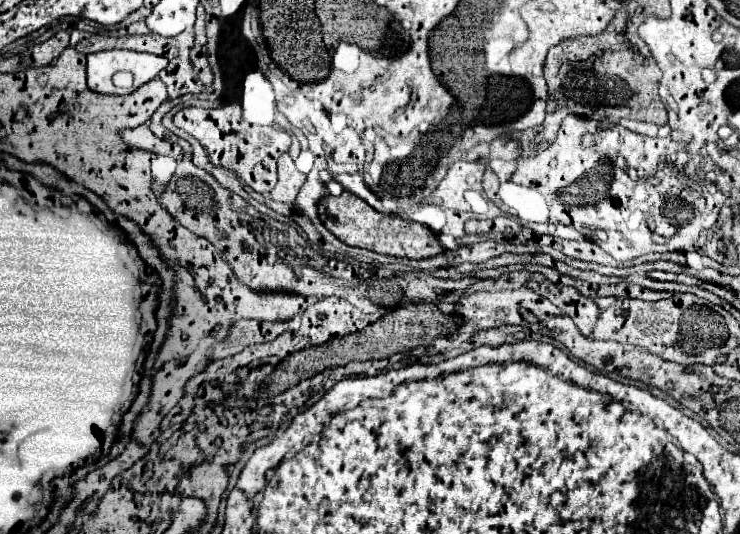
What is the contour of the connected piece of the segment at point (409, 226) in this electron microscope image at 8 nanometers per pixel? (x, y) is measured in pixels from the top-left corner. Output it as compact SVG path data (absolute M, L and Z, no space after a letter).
M342 192L340 196L324 196L318 202L318 216L322 224L344 244L348 246L358 246L366 248L378 254L388 254L396 258L410 258L410 260L422 260L422 258L432 258L444 252L444 248L438 244L436 236L432 230L418 222L408 222L398 216L388 216L380 214L372 206L368 206L362 198Z

